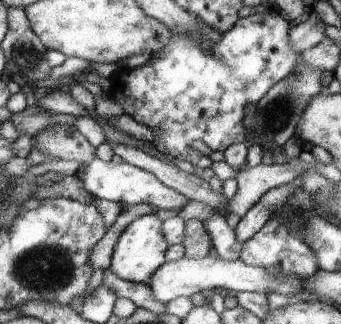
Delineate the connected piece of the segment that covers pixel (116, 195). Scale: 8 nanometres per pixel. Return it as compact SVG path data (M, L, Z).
M96 157L86 166L83 175L78 176L75 180L89 193L91 198L122 201L124 205L149 203L158 209L180 209L190 201L183 193L168 187L153 172L128 162L115 163L112 160L105 162Z

